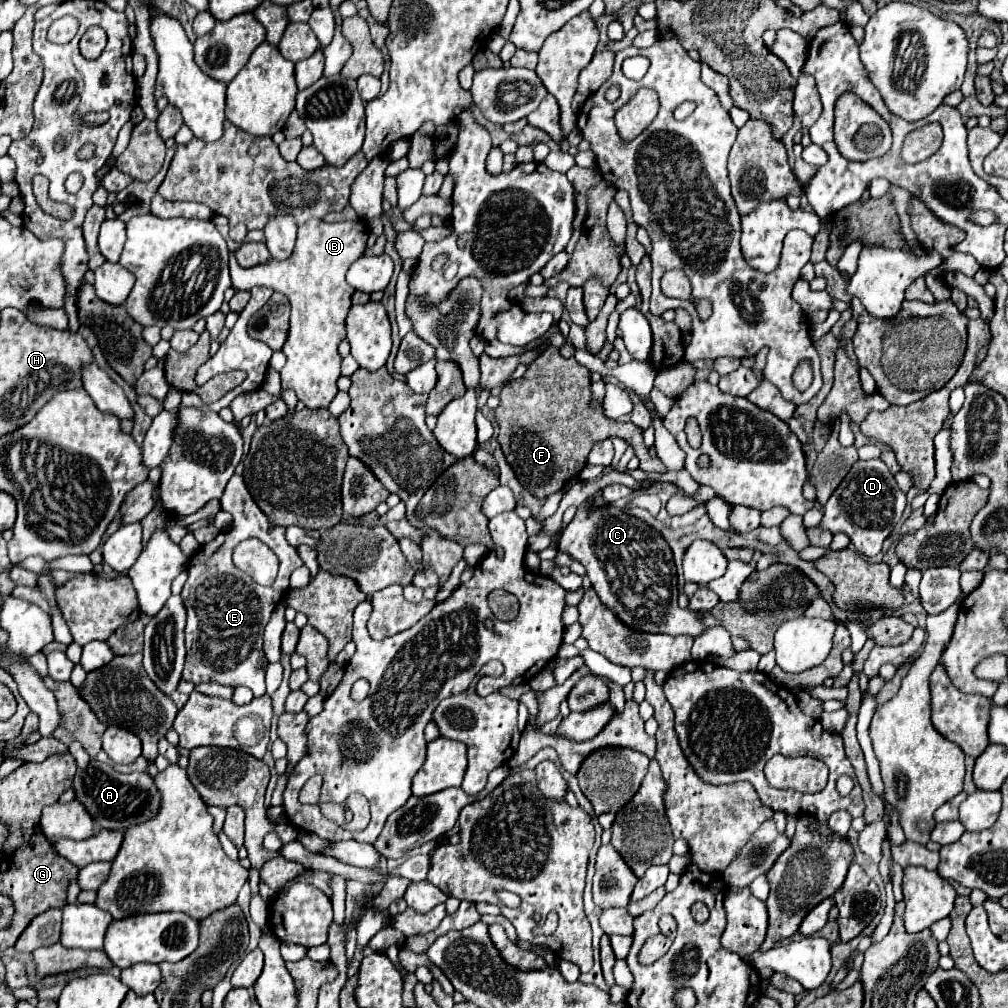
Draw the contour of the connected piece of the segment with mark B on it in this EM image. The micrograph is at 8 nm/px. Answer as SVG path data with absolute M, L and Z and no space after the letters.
M311 219L299 227L295 251L285 261L271 259L259 267L243 269L235 261L235 255L229 253L229 271L235 289L249 291L255 285L263 285L273 291L281 291L291 303L289 335L283 345L283 353L287 355L287 363L281 369L283 389L293 389L305 407L329 407L335 417L349 407L349 395L337 387L337 379L341 375L341 355L337 347L345 339L345 317L355 291L345 281L345 273L351 263L363 255L367 235L369 229L365 221L325 223L321 219Z

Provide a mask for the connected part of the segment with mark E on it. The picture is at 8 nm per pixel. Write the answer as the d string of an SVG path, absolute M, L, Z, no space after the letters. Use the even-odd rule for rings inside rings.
M233 475L233 479L229 479L221 497L221 509L233 515L233 523L227 531L221 531L213 541L203 545L191 557L187 567L189 579L181 591L183 603L187 607L187 661L183 679L193 681L195 685L201 681L213 681L231 687L245 685L255 693L255 697L261 697L265 693L267 669L267 659L263 653L263 629L273 609L281 603L289 589L291 571L301 567L303 561L299 559L297 549L291 547L285 539L285 527L271 527L269 517L257 507L241 475ZM249 537L257 537L267 547L271 547L275 555L279 555L279 575L269 587L257 585L231 561L233 547Z

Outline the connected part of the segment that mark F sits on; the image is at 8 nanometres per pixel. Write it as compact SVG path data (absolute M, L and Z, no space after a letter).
M549 345L527 367L521 379L509 381L499 393L501 403L495 409L495 419L499 423L499 445L519 483L537 499L545 499L577 479L581 469L587 465L587 455L593 445L613 435L619 435L633 447L635 455L641 459L643 471L667 471L659 459L647 455L643 429L633 423L607 419L601 415L601 405L591 405L589 385L589 369L579 365L573 357L561 357L559 349Z

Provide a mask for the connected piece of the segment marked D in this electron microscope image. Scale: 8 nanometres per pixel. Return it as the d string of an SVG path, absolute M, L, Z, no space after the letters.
M881 459L857 461L825 503L823 519L817 529L845 533L851 539L857 553L875 557L881 551L881 545L887 539L887 535L897 525L905 505L907 505L905 493L897 487L893 475L889 473L887 465Z

